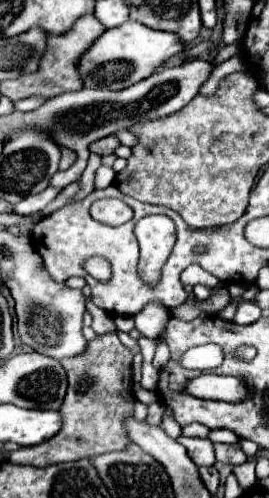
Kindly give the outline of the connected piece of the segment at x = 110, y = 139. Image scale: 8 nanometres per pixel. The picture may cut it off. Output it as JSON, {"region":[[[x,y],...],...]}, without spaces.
{"region":[[[108,135],[104,139],[98,139],[90,145],[90,151],[92,153],[98,153],[98,155],[110,155],[114,153],[114,149],[120,145],[120,141],[114,137],[114,135]]]}

